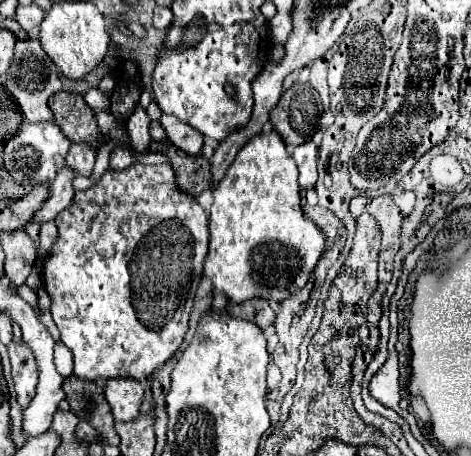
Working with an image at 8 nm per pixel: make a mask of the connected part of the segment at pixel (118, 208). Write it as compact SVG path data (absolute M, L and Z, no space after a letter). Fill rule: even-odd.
M135 163L123 171L105 171L101 181L87 191L75 191L75 197L67 209L55 217L55 223L59 227L59 239L53 245L51 257L45 259L45 289L53 299L51 313L53 321L57 323L61 331L61 341L63 345L73 353L73 363L75 363L75 375L77 377L87 377L87 379L111 379L111 377L131 377L137 381L145 381L147 375L151 375L157 367L161 367L167 359L175 355L175 351L181 347L183 337L187 333L187 321L189 321L189 289L191 289L191 279L193 279L193 267L201 265L205 255L207 255L207 241L209 241L209 217L203 211L203 207L189 195L181 193L175 185L175 175L169 163L161 165L141 165Z

